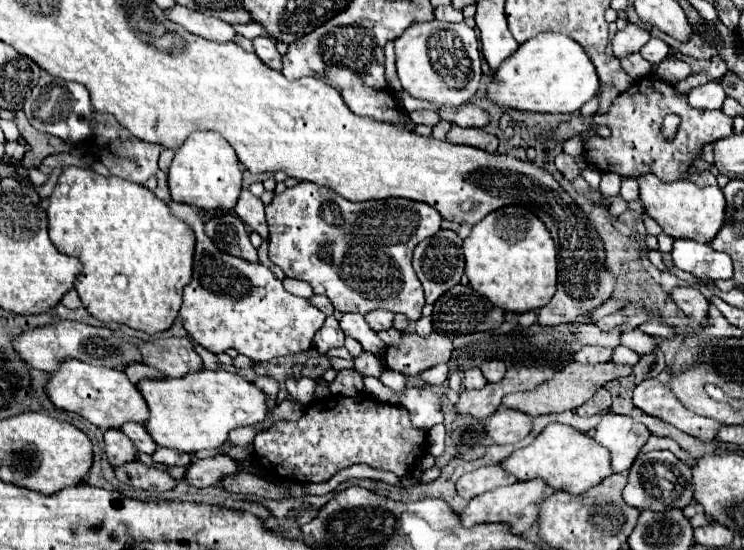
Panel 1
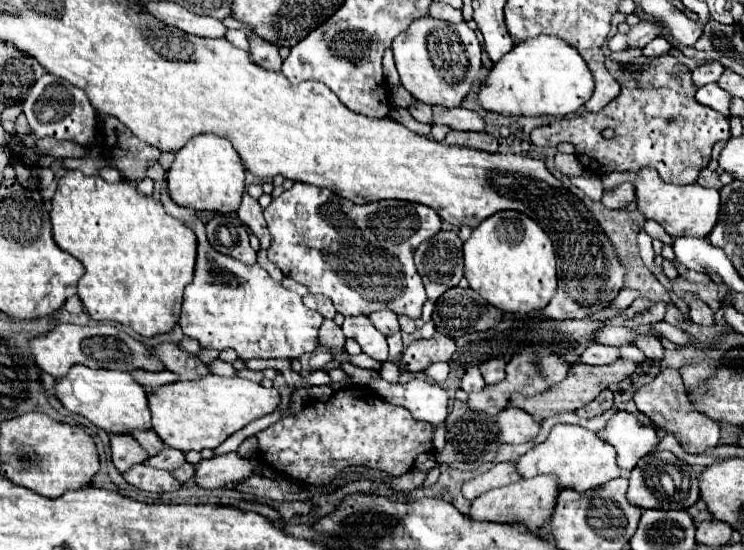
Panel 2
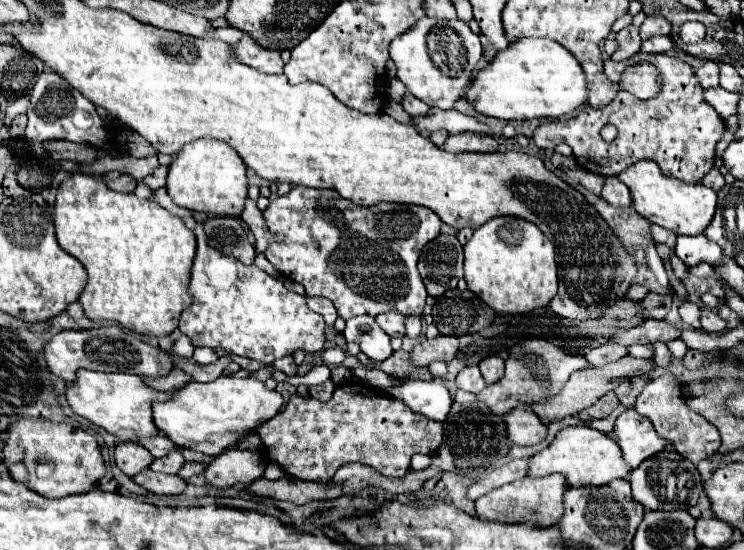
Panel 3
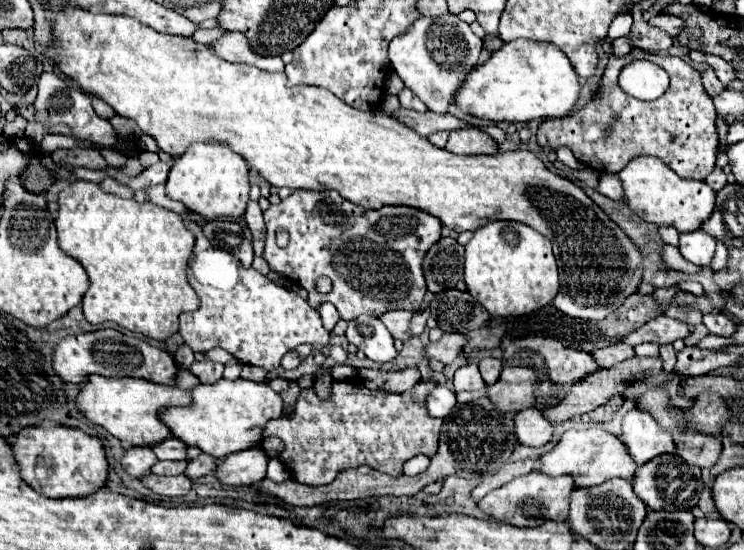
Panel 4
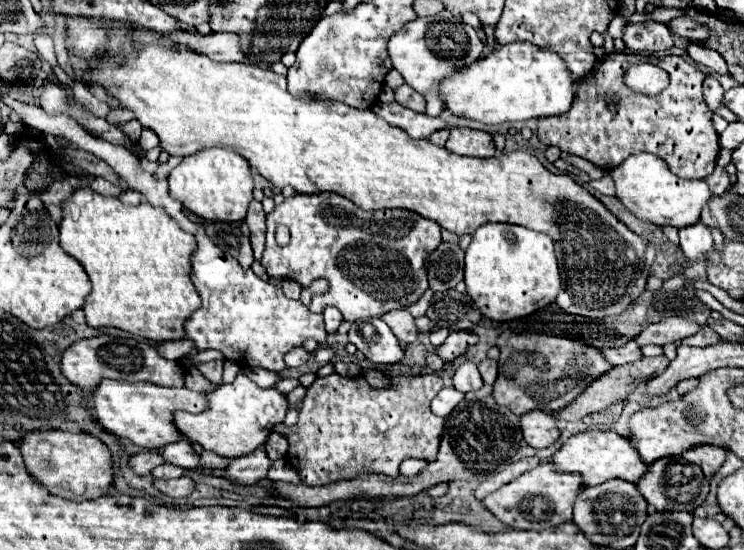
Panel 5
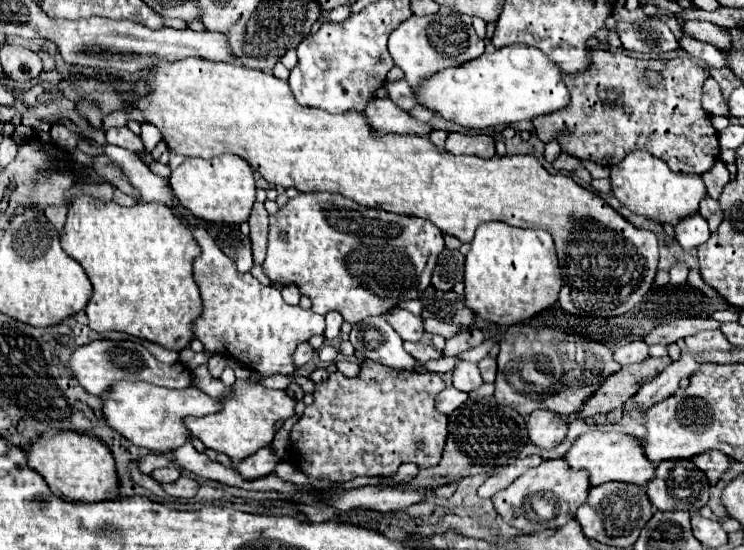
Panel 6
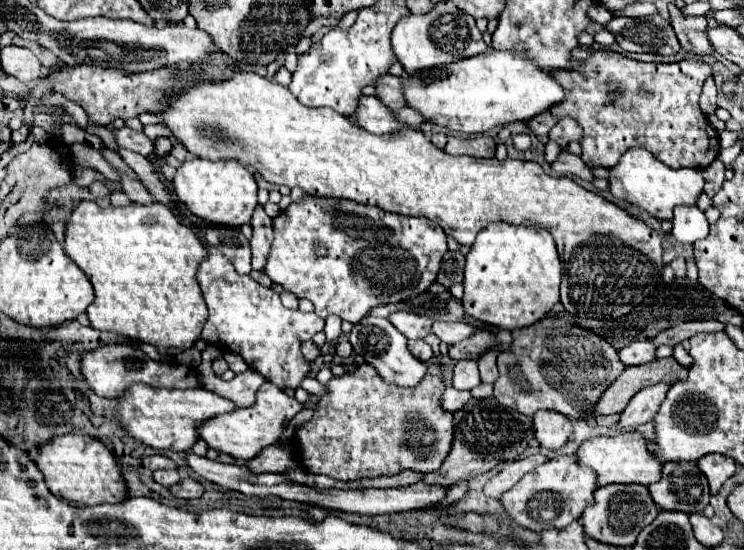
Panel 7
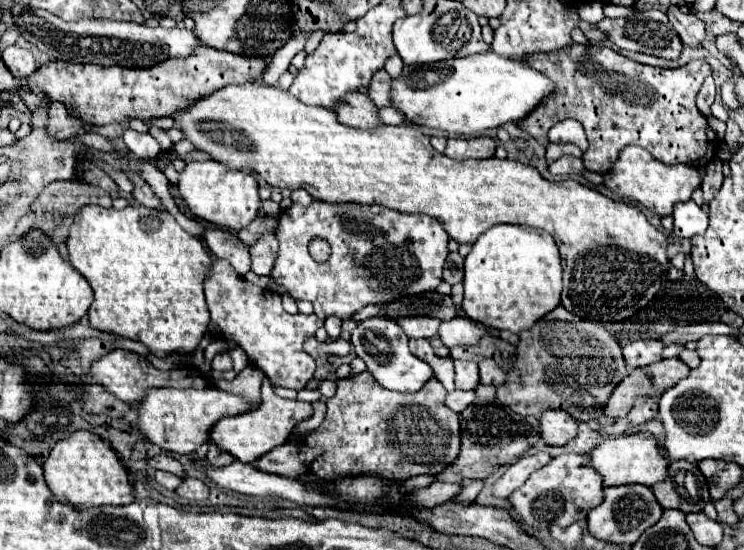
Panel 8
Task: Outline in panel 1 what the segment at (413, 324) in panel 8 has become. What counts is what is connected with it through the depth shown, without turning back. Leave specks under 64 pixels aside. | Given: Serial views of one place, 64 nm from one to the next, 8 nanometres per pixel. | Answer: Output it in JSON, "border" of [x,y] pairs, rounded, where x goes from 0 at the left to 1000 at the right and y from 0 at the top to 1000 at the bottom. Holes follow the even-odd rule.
{"border":[[[503,564],[503,567],[495,567],[489,578],[492,578],[492,585],[500,593],[500,600],[511,604],[511,600],[527,596],[530,567],[522,567],[522,564]]]}

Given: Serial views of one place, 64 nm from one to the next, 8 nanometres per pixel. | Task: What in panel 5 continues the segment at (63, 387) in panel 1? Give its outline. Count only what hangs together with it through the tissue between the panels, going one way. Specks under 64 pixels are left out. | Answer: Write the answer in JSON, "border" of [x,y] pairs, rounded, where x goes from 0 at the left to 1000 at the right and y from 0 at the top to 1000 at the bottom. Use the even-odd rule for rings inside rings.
{"border":[[[137,691],[124,720],[126,749],[134,775],[196,818],[218,818],[223,807],[245,800],[245,789],[234,771],[234,749],[247,745],[263,753],[280,742],[280,727],[272,713],[261,713],[253,705],[220,705],[199,695]]]}

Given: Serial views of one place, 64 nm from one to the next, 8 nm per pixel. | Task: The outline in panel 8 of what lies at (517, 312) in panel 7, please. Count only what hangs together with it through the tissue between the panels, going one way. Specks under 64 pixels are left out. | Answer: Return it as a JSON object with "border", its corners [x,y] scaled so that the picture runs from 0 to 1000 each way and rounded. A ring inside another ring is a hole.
{"border":[[[672,407],[653,418],[634,447],[624,480],[621,564],[656,596],[699,607],[753,553],[755,473],[737,422],[710,411]]]}

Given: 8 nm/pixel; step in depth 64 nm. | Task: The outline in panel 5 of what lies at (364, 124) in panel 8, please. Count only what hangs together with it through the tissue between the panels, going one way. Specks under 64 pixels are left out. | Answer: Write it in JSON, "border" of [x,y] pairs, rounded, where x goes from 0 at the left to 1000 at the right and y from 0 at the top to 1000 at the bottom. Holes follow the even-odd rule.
{"border":[[[505,185],[497,200],[505,204],[508,211],[513,211],[513,218],[519,218],[522,225],[543,236],[554,251],[578,251],[581,240],[586,240],[591,233],[599,233],[594,215],[570,211],[570,207],[548,200],[538,189],[532,189],[532,185],[524,185],[524,189]]]}

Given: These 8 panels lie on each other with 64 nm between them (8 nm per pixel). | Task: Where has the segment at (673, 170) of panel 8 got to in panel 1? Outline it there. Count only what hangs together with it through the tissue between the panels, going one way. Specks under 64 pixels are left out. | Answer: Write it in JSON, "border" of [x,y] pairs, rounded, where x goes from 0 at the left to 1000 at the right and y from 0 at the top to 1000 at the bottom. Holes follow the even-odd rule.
{"border":[[[813,313],[809,316],[809,331],[806,331],[806,349],[809,356],[828,356],[832,351],[836,322],[824,313]],[[876,316],[860,320],[858,335],[860,335],[860,367],[866,375],[866,385],[890,411],[892,425],[898,425],[906,436],[930,433],[941,440],[957,440],[957,433],[965,425],[965,418],[973,407],[976,367],[965,338],[941,342],[927,327],[911,327],[911,331],[892,335]]]}

